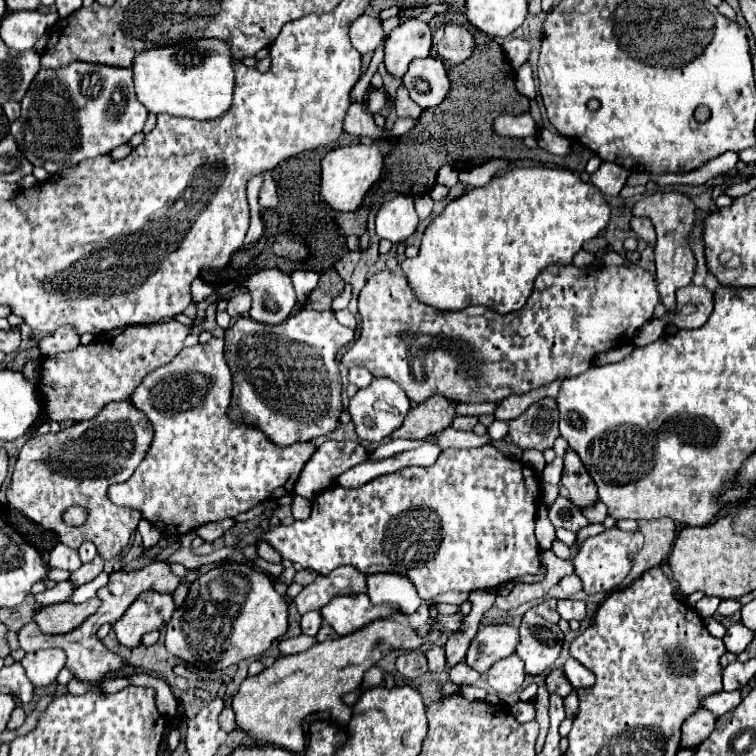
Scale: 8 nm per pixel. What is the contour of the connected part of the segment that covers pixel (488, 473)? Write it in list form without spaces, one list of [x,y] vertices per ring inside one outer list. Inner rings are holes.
[[[484,445],[478,449],[446,449],[440,453],[438,461],[430,467],[406,467],[398,473],[376,477],[376,481],[370,481],[368,485],[360,489],[344,489],[340,485],[330,485],[312,501],[312,513],[304,521],[294,521],[292,525],[284,527],[278,525],[274,529],[268,529],[262,533],[258,541],[266,541],[272,545],[284,559],[290,559],[292,563],[302,565],[304,569],[312,569],[320,575],[328,575],[340,565],[356,565],[356,569],[364,569],[364,573],[406,573],[412,583],[416,585],[418,595],[424,601],[430,601],[446,591],[476,591],[476,589],[496,589],[506,581],[512,581],[520,575],[536,575],[540,569],[540,547],[534,537],[534,519],[536,519],[536,495],[540,495],[540,485],[532,469],[522,465],[516,459],[504,457],[500,451],[496,451],[492,445]]]

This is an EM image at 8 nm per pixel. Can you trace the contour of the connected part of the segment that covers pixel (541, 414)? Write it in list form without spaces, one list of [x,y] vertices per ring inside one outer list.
[[[538,401],[532,409],[512,419],[508,425],[508,437],[520,449],[552,449],[556,437],[560,435],[556,425],[556,401]]]

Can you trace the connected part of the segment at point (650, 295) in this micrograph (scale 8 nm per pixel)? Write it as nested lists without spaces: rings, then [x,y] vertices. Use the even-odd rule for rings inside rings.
[[[550,265],[548,269],[544,269],[544,273],[540,273],[540,277],[536,277],[534,293],[528,299],[530,307],[524,305],[524,309],[520,309],[516,313],[510,313],[510,315],[500,315],[500,313],[496,313],[496,311],[492,311],[492,309],[488,309],[484,305],[474,305],[474,307],[468,307],[468,309],[462,309],[462,311],[440,311],[436,307],[430,307],[430,305],[422,303],[414,295],[414,291],[408,285],[408,279],[404,275],[382,271],[382,273],[372,275],[366,281],[366,285],[362,287],[362,291],[360,291],[358,311],[360,311],[360,317],[362,317],[362,331],[360,331],[360,337],[356,339],[356,343],[344,353],[342,363],[348,369],[350,367],[366,367],[374,377],[388,377],[388,379],[396,381],[406,391],[406,395],[410,397],[412,403],[424,403],[426,399],[430,399],[436,393],[440,393],[440,395],[444,395],[444,397],[448,397],[450,401],[456,401],[456,403],[484,403],[484,401],[500,403],[502,399],[506,399],[512,393],[522,395],[522,393],[538,389],[542,385],[548,385],[548,383],[552,383],[556,379],[576,377],[576,375],[584,373],[592,365],[592,359],[598,353],[604,353],[604,351],[610,351],[614,347],[632,343],[632,337],[636,337],[636,333],[642,329],[642,325],[648,319],[652,319],[654,307],[658,305],[658,301],[660,301],[660,297],[658,297],[658,291],[656,291],[656,279],[654,279],[654,275],[650,271],[642,269],[640,265],[622,265],[622,267],[588,265],[584,269],[576,267],[576,265]]]

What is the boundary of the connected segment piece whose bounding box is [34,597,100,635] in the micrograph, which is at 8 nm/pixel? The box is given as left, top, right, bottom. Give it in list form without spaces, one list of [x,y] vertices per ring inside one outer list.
[[[90,599],[86,603],[58,603],[58,605],[48,605],[40,607],[34,613],[34,621],[40,627],[42,633],[58,635],[58,633],[68,633],[82,625],[84,619],[88,619],[96,609],[100,607],[100,599]]]

